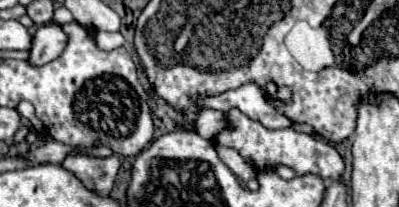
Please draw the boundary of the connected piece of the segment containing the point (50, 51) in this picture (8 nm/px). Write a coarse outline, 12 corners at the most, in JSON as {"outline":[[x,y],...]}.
{"outline":[[61,25],[37,29],[29,49],[31,65],[45,65],[61,55],[67,35]]}

